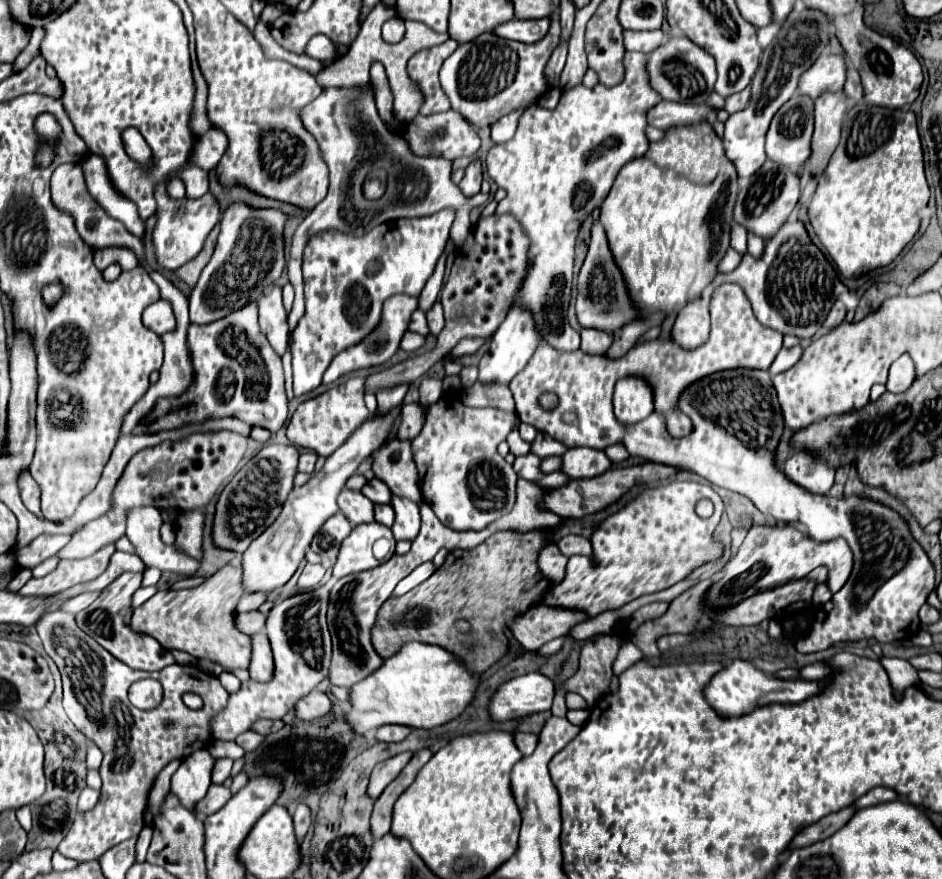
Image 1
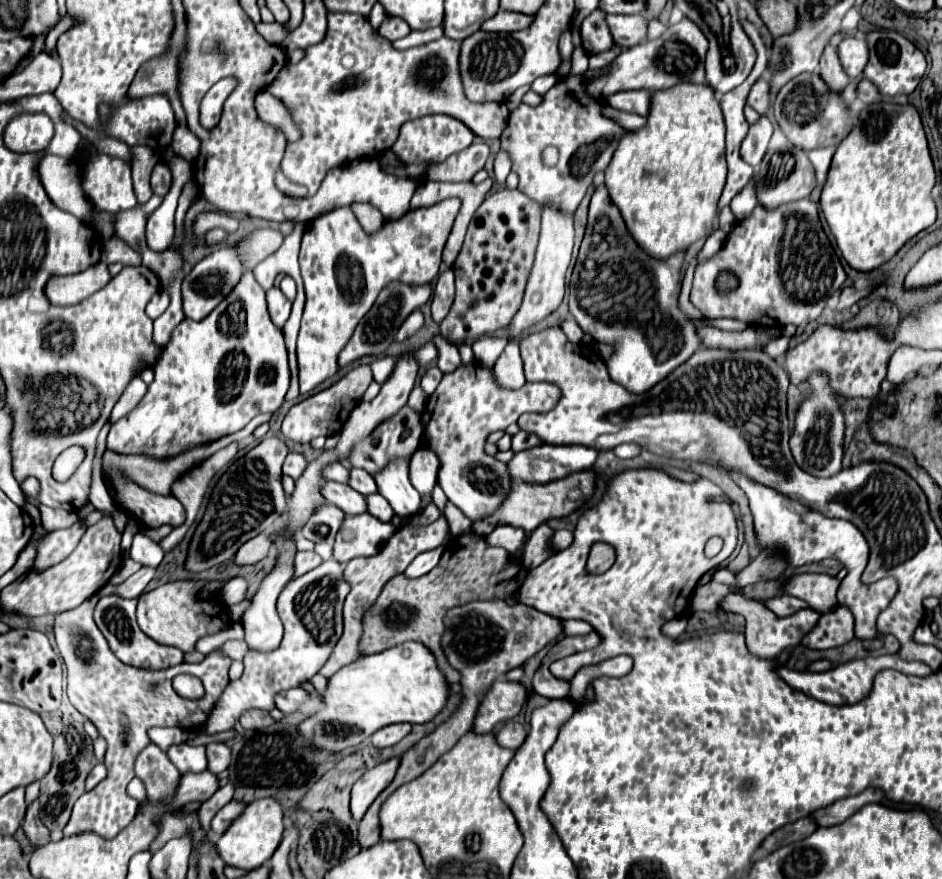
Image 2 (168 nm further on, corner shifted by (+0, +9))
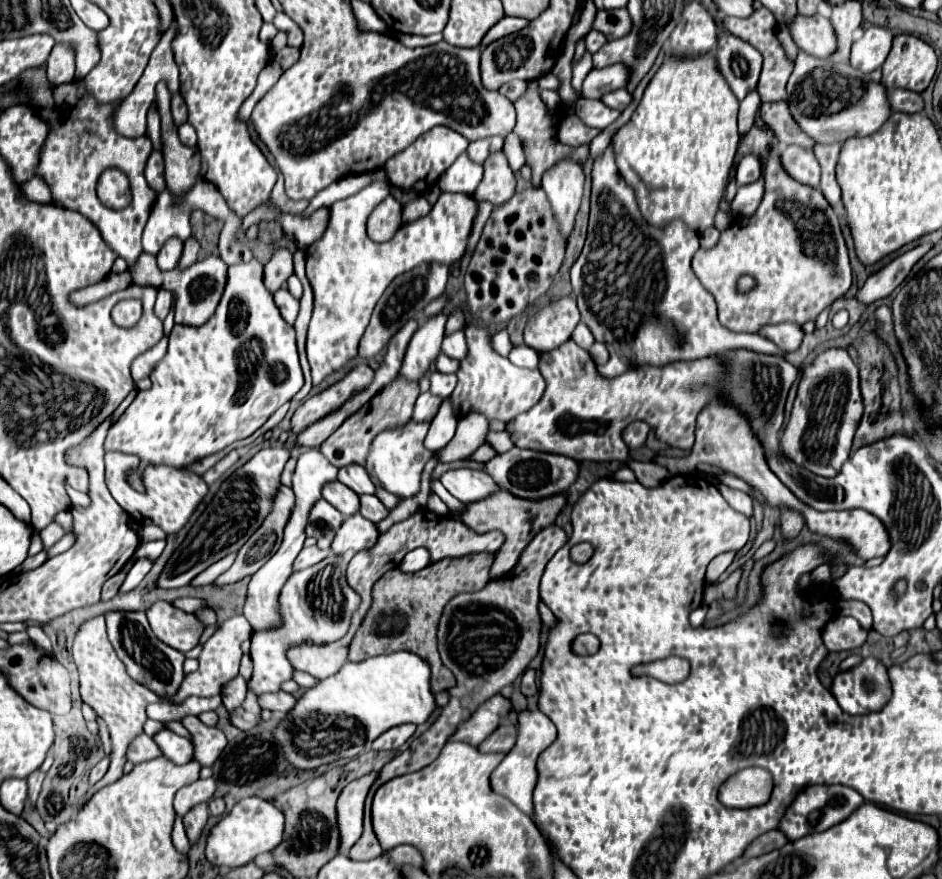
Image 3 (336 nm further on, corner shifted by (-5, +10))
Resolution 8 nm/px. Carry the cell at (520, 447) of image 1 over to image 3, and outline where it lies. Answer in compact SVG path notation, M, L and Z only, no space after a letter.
M484 443L484 445L480 445L468 459L470 459L470 461L478 461L478 463L486 463L486 461L490 461L494 455L496 455L496 451L494 451L490 445Z

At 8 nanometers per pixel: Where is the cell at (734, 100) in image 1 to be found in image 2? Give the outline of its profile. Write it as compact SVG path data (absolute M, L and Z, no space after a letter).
M759 78L747 96L747 104L759 114L769 114L769 82Z

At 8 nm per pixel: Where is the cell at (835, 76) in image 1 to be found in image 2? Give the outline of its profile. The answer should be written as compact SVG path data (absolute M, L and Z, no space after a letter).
M843 38L839 44L837 44L837 54L839 54L839 60L841 60L841 66L845 70L845 74L853 80L857 76L861 76L865 64L867 64L867 58L869 58L869 52L867 52L867 44L863 38Z

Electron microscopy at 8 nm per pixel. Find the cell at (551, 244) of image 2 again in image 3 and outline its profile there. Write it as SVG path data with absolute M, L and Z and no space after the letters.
M558 161L554 169L548 169L542 175L540 187L546 191L552 203L564 239L568 239L582 199L582 187L584 187L582 167L576 161Z

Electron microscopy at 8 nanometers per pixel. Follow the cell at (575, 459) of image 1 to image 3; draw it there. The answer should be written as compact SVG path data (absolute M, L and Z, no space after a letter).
M510 449L502 455L496 455L488 463L480 467L484 473L490 473L494 481L498 481L498 487L512 493L520 499L546 499L550 495L566 493L566 489L576 481L578 477L578 463L570 457L560 457L552 453L532 451L532 449Z

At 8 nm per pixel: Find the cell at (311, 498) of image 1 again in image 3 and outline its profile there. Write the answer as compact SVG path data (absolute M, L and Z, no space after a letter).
M438 313L418 327L418 331L412 335L408 343L408 351L400 369L402 377L408 377L410 381L418 381L428 371L430 363L440 353L446 319L448 315Z

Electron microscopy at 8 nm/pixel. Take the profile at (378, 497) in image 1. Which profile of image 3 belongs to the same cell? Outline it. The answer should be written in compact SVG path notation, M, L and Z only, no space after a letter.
M362 465L342 467L338 471L338 481L344 483L346 487L350 487L358 495L362 495L362 493L374 493L374 485L372 485L366 469L362 469Z

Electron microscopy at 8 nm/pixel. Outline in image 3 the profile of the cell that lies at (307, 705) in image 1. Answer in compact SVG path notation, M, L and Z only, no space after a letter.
M278 691L278 693L266 693L262 697L258 697L258 705L262 709L268 709L272 713L288 713L292 707L294 707L296 699L290 695L290 693L284 693L284 691Z

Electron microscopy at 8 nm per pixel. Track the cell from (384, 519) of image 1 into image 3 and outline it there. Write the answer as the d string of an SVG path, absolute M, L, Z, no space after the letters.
M360 495L360 511L362 517L378 523L388 515L388 509L382 505L382 501L376 495Z

